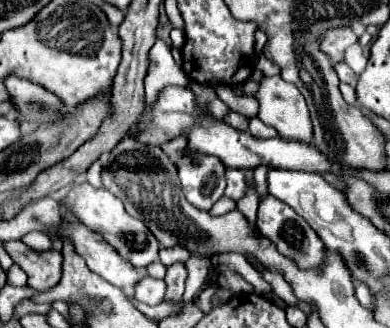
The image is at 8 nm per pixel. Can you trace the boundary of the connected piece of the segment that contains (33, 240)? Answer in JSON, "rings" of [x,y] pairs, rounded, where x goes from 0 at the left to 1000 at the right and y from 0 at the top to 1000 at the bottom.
{"rings":[[[79,704],[79,710],[69,710],[54,735],[59,735],[69,753],[79,753],[79,759],[131,759],[131,735],[126,735],[126,723],[115,723],[115,716],[100,710],[100,704]]]}

